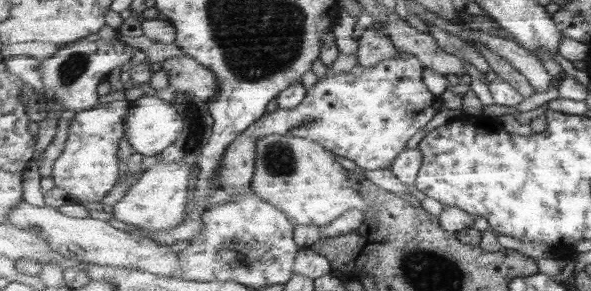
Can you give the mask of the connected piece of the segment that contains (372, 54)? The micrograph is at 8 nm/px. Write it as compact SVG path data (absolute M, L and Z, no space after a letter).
M372 27L363 32L359 41L362 48L356 53L357 63L364 67L399 56L399 48L394 45L393 39L388 34L372 30Z

